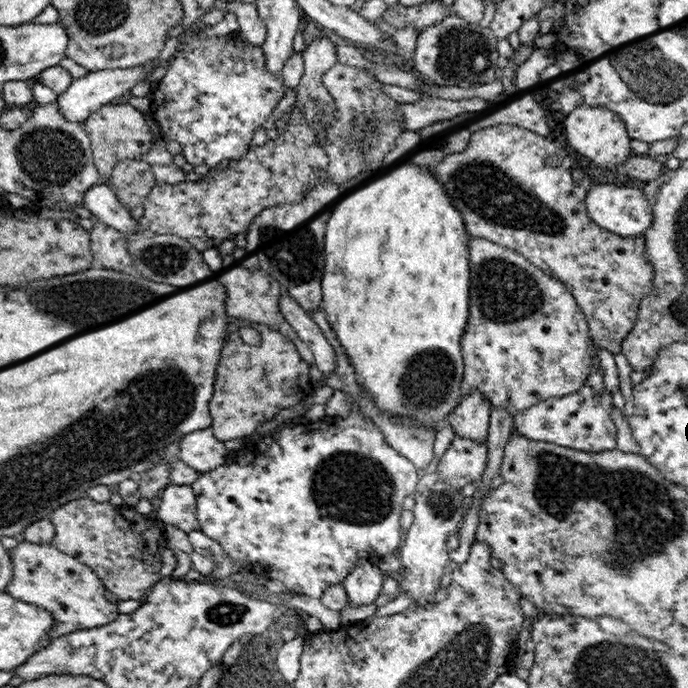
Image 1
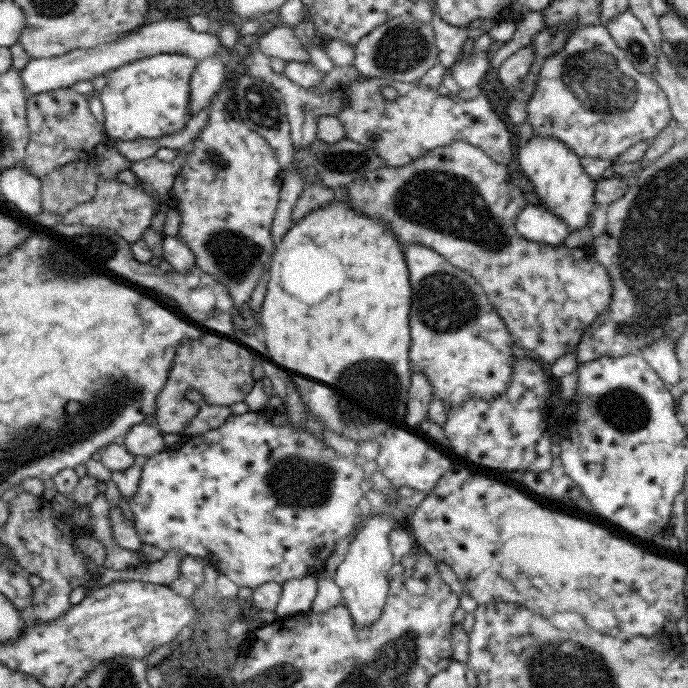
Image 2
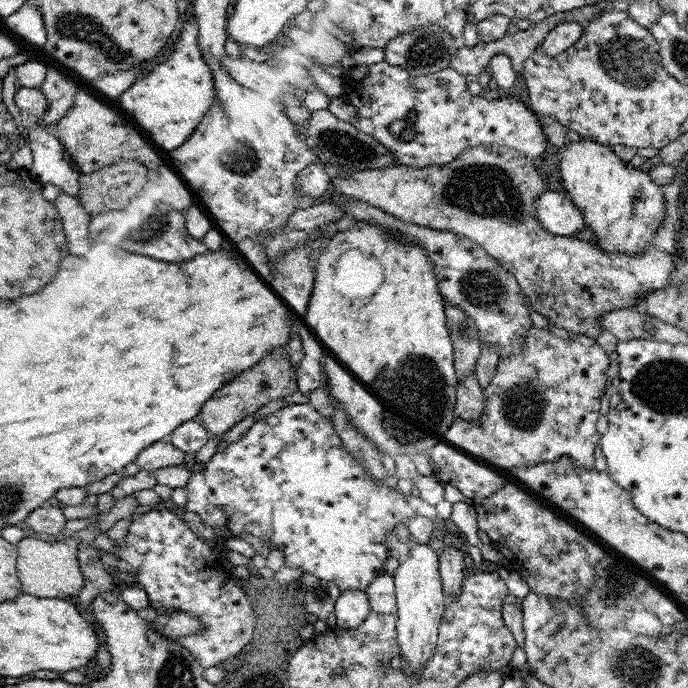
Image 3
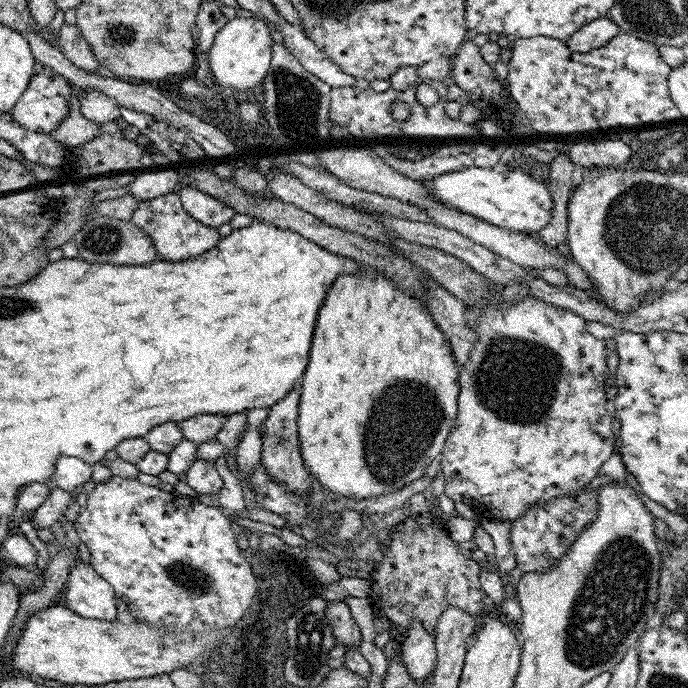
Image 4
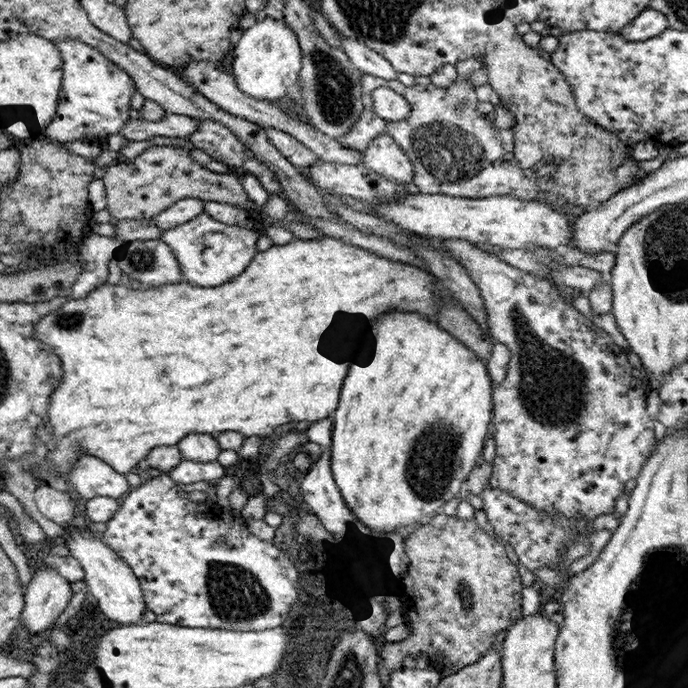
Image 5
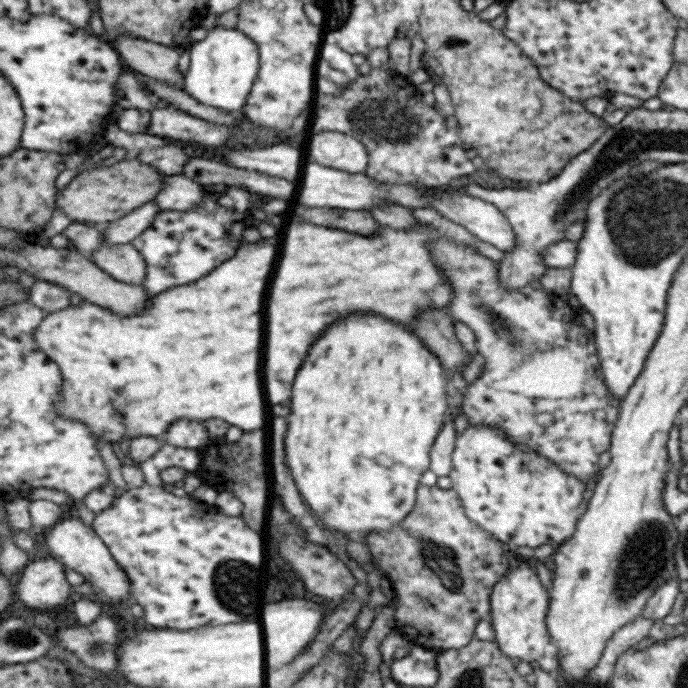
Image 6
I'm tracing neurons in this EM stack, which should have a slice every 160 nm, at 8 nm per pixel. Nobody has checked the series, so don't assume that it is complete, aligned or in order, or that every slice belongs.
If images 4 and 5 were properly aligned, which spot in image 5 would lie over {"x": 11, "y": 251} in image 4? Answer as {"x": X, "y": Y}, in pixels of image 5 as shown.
{"x": 50, "y": 267}

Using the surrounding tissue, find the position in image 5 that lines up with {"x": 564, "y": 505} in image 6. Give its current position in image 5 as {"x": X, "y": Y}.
{"x": 589, "y": 538}

